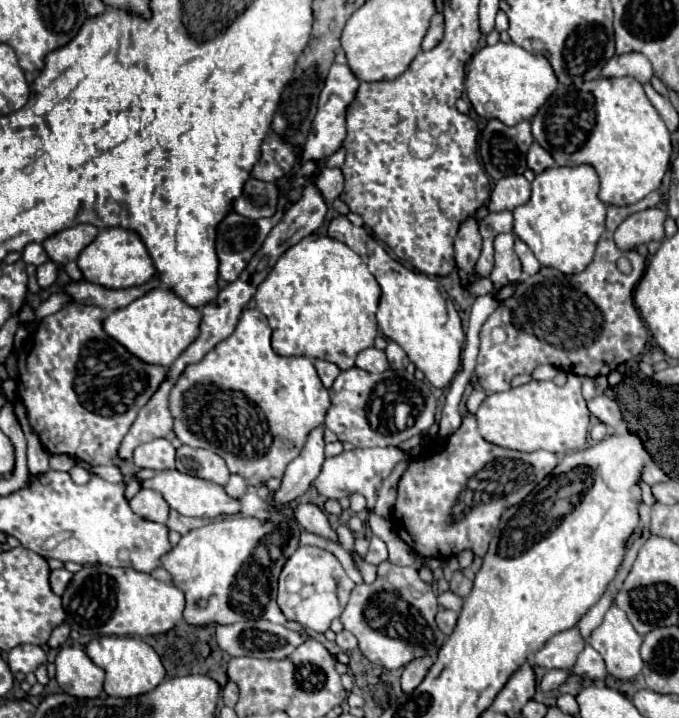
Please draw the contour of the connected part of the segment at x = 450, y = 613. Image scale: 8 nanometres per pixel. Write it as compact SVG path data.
M440 610L440 612L436 614L436 624L438 624L438 628L440 628L446 636L452 634L456 622L458 622L458 612L454 612L454 610Z

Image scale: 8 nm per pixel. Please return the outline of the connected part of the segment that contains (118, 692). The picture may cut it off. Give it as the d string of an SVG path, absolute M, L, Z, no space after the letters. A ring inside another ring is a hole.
M100 636L88 642L86 654L90 660L100 666L106 672L106 682L104 682L104 692L108 696L118 696L118 698L132 698L140 696L144 692L154 690L166 676L164 666L160 662L160 656L154 652L154 648L140 638L132 636Z

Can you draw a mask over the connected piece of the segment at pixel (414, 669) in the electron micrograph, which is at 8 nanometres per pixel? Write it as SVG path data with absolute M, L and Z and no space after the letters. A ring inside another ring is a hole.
M424 656L424 658L412 660L408 666L404 666L404 672L402 672L402 690L406 694L410 694L424 680L424 676L428 674L432 664L434 664L434 660L430 656Z

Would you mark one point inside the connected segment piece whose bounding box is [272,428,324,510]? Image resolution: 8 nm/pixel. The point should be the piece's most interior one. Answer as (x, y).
(301, 472)

